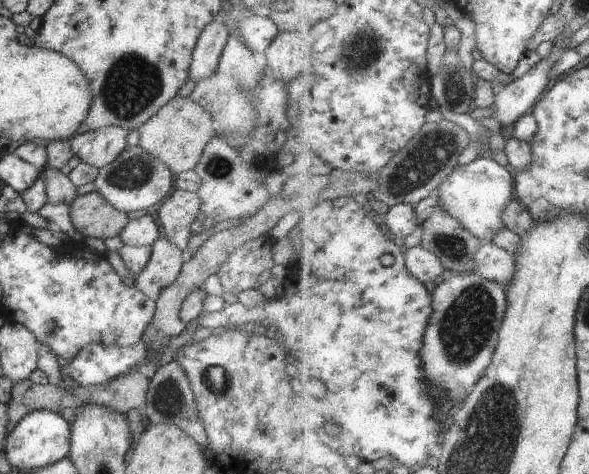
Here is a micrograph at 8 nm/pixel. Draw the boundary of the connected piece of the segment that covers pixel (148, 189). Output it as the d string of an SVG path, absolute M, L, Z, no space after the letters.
M139 145L126 147L111 162L98 168L93 188L113 208L121 212L146 209L173 191L173 174L157 157L145 152Z

